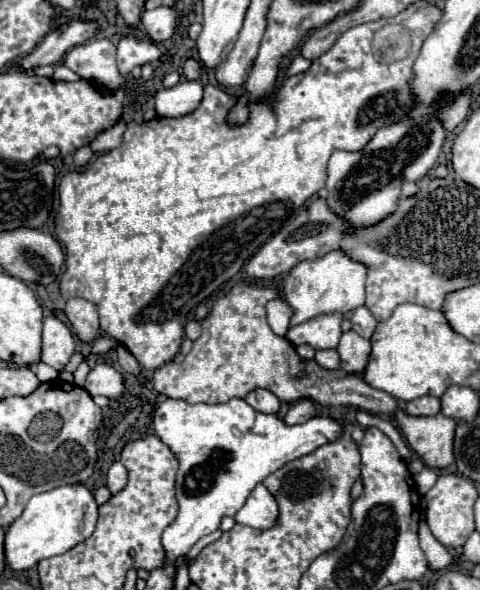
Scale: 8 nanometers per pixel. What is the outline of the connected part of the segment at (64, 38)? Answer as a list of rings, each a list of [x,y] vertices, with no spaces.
[[[70,20],[68,24],[62,24],[28,54],[20,60],[20,66],[26,70],[26,74],[32,74],[34,66],[44,64],[56,64],[64,58],[68,48],[74,48],[78,44],[88,42],[98,32],[96,20]]]

